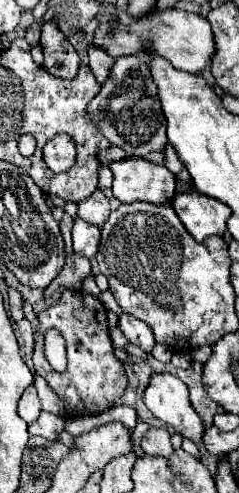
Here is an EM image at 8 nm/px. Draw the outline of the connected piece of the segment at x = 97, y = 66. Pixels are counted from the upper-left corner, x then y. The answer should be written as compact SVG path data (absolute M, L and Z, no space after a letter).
M91 47L89 49L89 67L91 67L93 75L97 77L99 85L103 85L107 81L113 63L115 63L115 59L109 57L109 55L105 55L103 49L99 49L99 47Z

